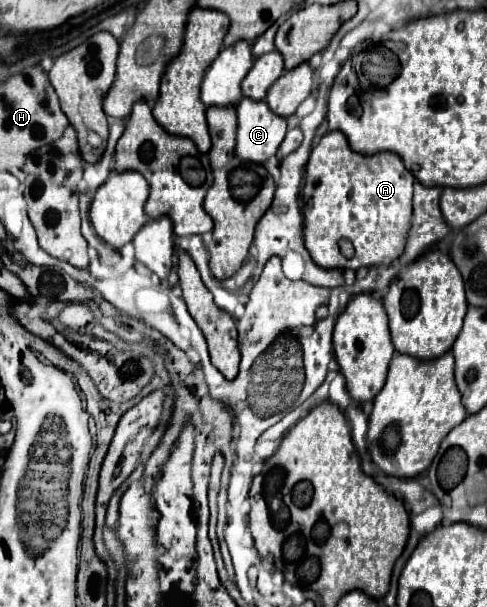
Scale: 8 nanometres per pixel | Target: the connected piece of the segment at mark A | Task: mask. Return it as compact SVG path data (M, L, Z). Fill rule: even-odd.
M330 131L326 133L320 143L312 149L312 155L310 155L310 161L306 165L306 177L304 177L304 187L302 187L302 215L304 215L304 247L308 249L312 261L318 265L318 267L324 267L324 269L360 269L360 267L378 267L378 265L390 265L392 261L396 261L402 253L404 253L404 243L406 243L406 237L408 237L408 231L410 231L410 225L412 225L412 185L414 185L414 177L412 173L404 167L402 159L394 153L376 153L376 155L360 155L356 151L350 149L346 137L340 133L340 131ZM342 239L348 239L352 243L352 247L356 249L356 255L354 257L344 257L340 253L340 241Z

